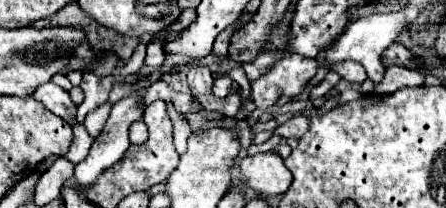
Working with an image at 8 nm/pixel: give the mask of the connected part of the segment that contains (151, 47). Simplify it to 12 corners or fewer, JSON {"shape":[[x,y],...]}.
{"shape":[[161,41],[147,45],[147,59],[139,79],[165,61]]}

